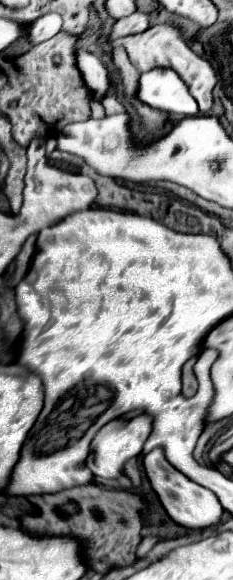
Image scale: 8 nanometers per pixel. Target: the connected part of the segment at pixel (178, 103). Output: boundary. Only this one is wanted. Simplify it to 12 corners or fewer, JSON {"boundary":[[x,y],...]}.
{"boundary":[[172,68],[140,76],[138,98],[196,116],[198,104]]}

